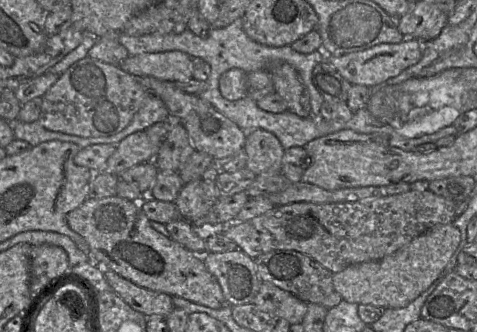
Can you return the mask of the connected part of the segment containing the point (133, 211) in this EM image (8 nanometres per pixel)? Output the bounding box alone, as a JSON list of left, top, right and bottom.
[67,196,227,309]

